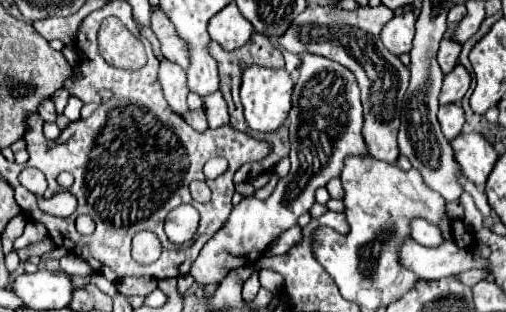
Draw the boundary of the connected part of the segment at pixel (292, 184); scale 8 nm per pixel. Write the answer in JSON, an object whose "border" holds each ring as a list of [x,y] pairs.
{"border":[[[305,53],[299,65],[299,81],[293,89],[293,107],[289,111],[291,171],[277,183],[275,193],[269,199],[259,201],[251,197],[233,207],[227,223],[203,245],[199,257],[195,259],[191,267],[195,283],[219,283],[225,273],[241,267],[241,263],[255,263],[271,241],[293,227],[297,217],[311,209],[315,189],[327,185],[329,179],[339,177],[343,169],[343,157],[347,157],[347,153],[367,153],[363,137],[359,137],[361,127],[363,107],[353,73],[331,59]]]}

